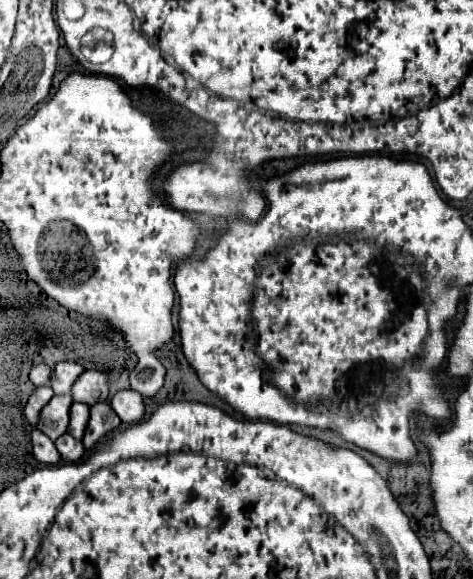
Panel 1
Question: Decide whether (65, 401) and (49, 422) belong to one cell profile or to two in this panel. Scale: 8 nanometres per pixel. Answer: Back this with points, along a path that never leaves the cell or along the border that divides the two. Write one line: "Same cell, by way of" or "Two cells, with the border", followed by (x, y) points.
Same cell, by way of (56, 414)

